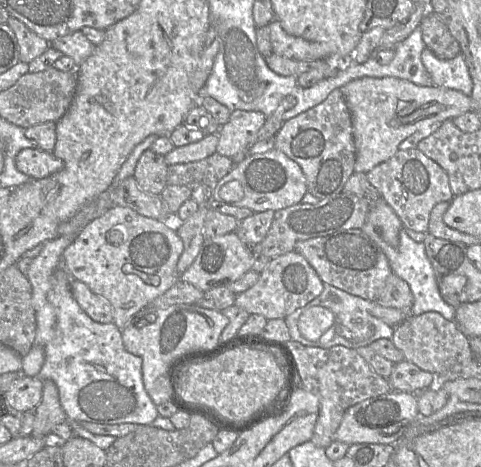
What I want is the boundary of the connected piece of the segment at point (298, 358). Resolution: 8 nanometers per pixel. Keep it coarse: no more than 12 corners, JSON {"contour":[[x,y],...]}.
{"contour":[[286,344],[325,449],[349,407],[393,390],[353,348]]}

